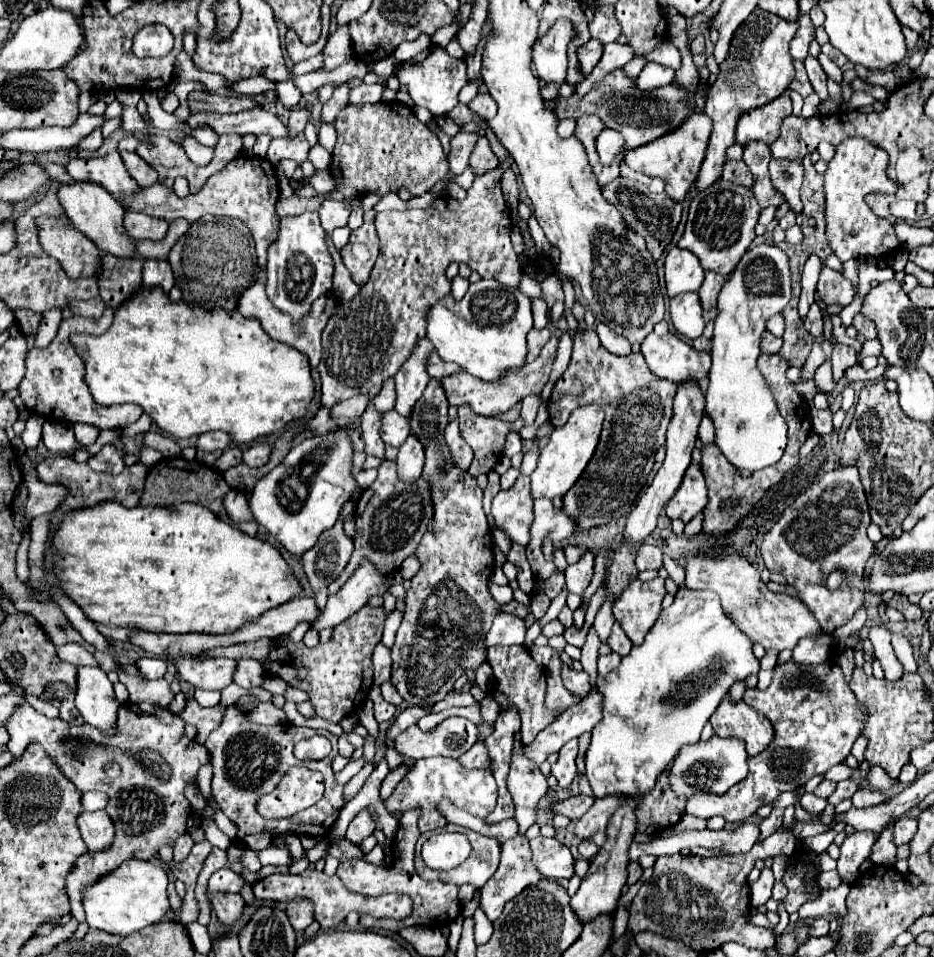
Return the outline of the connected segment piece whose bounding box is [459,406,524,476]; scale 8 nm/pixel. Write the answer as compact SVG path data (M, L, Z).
M467 406L459 408L459 430L461 438L471 446L475 458L469 466L471 476L491 472L493 464L501 458L501 450L505 444L505 436L509 429L519 432L524 426L524 421L519 417L516 421L507 423L497 418L475 416Z

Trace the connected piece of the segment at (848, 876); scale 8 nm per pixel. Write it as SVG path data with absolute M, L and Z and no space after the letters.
M855 832L841 844L841 858L837 860L837 872L843 884L853 884L859 874L861 862L871 856L871 848L877 842L877 832Z

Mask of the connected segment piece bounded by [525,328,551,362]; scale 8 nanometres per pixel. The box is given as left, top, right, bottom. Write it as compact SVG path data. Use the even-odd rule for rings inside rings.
M543 328L543 330L531 330L529 334L527 334L527 356L525 356L525 362L531 362L531 360L535 360L537 356L539 356L539 352L541 352L541 348L543 348L543 344L547 342L547 338L551 336L551 332L549 332L549 328Z

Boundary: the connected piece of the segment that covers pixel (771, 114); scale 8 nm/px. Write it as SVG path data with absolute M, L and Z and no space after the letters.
M783 92L783 96L777 96L769 104L761 108L753 108L749 112L743 112L737 120L735 128L735 140L737 144L745 146L753 140L771 144L779 136L779 124L785 116L791 114L791 100L789 92Z

